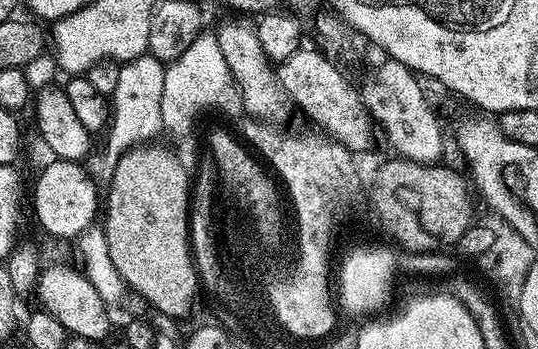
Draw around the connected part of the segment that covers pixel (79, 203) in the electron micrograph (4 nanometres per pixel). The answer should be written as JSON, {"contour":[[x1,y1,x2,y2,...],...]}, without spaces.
{"contour":[[55,159,46,169,36,173,37,185,33,188,33,212,37,220,53,236,70,236,76,238,86,232,99,216,99,195,97,184,89,176,84,163,75,160]]}

